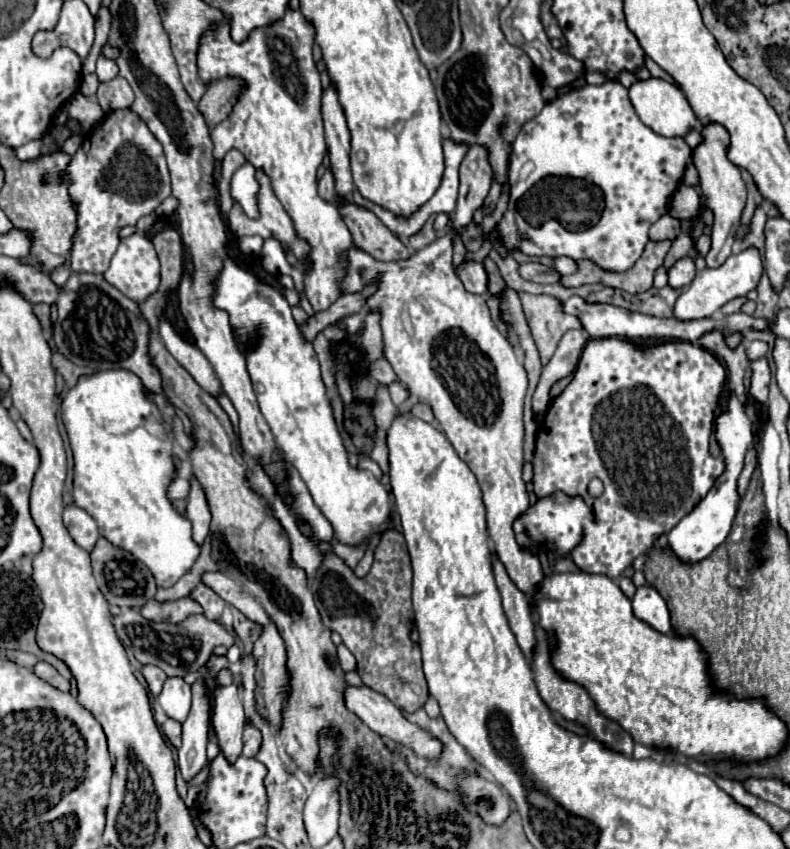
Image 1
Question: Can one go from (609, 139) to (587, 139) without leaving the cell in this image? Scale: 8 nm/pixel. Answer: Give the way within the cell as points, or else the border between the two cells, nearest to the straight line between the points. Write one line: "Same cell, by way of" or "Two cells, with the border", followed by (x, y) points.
Same cell, by way of (598, 134)

